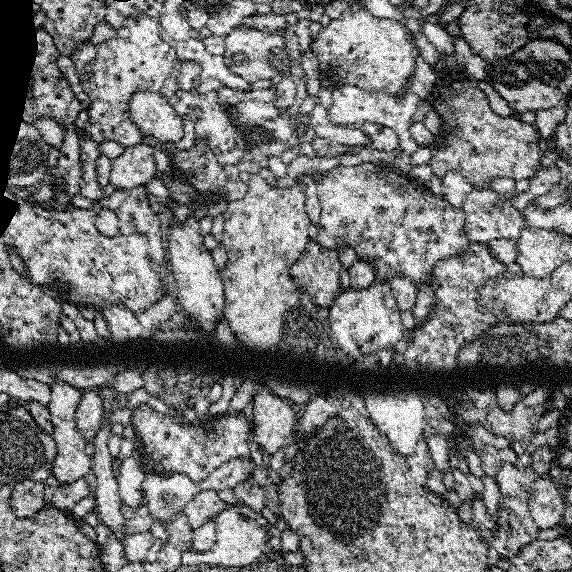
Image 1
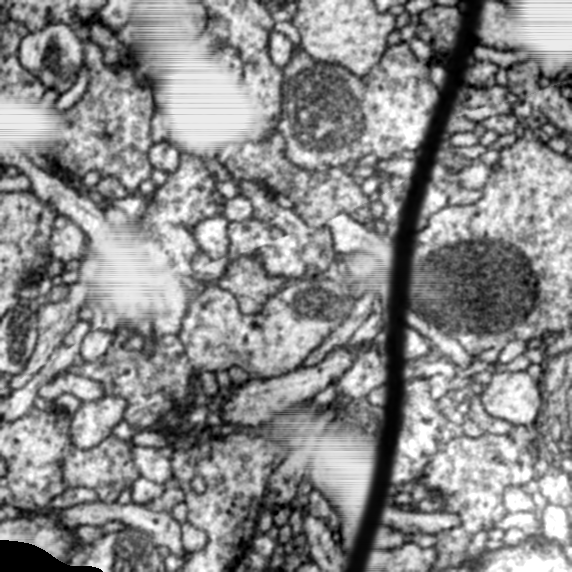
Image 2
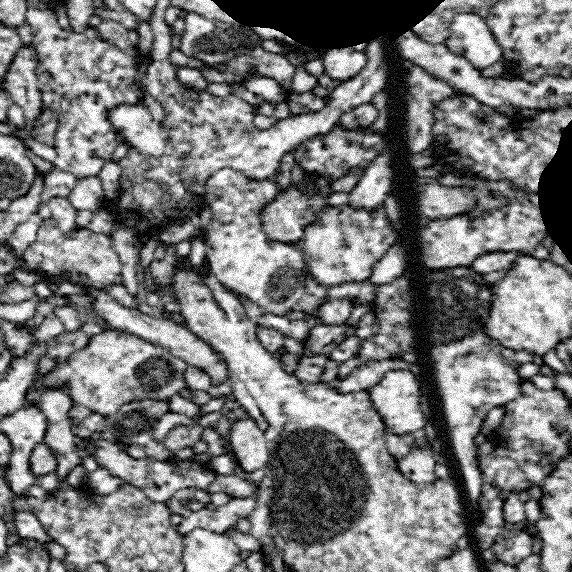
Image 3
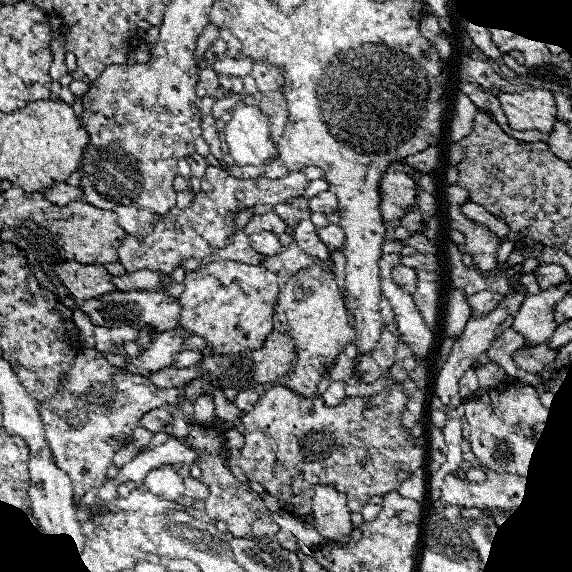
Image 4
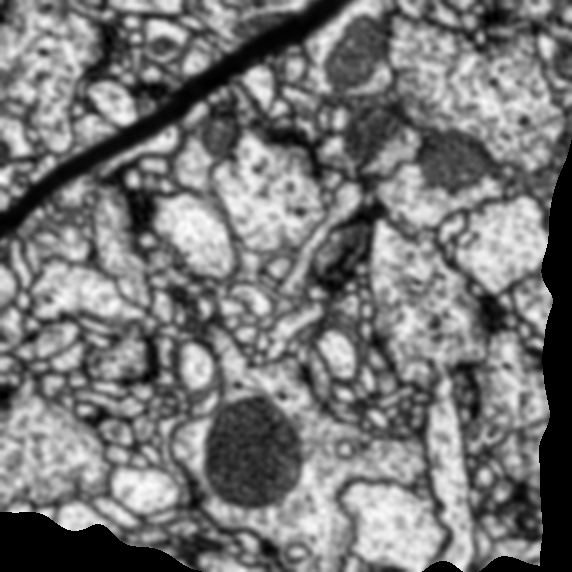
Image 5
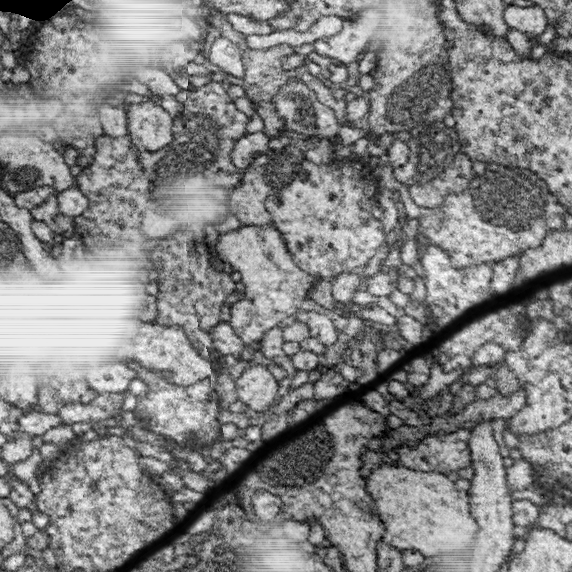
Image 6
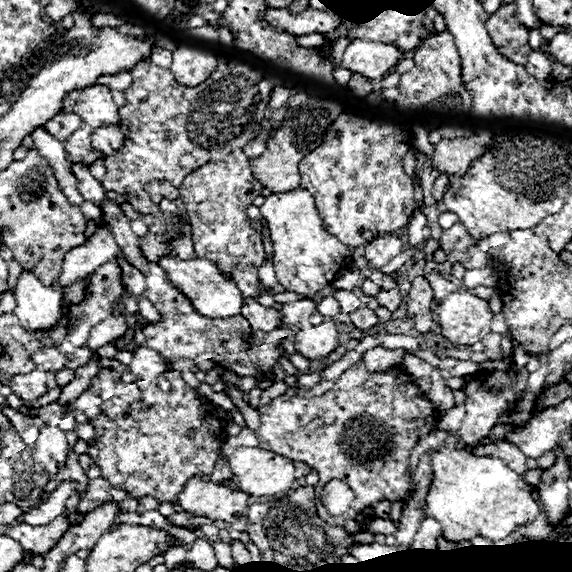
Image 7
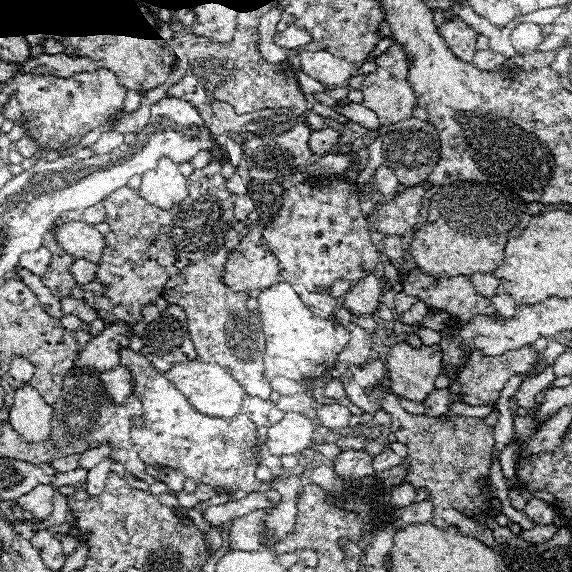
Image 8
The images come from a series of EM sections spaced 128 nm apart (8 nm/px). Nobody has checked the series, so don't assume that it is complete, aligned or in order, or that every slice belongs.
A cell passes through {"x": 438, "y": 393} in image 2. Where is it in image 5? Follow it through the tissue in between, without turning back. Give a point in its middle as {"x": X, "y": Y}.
{"x": 213, "y": 400}

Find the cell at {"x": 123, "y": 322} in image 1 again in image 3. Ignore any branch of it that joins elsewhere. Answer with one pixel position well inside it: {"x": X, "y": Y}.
{"x": 160, "y": 331}

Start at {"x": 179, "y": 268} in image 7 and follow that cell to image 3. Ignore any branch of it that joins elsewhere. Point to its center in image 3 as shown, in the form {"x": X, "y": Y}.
{"x": 117, "y": 368}

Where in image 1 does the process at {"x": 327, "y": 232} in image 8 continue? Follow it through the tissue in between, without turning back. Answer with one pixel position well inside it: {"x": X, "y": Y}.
{"x": 358, "y": 324}

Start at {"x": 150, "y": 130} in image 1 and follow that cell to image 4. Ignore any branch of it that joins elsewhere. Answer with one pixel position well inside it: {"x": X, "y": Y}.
{"x": 331, "y": 512}

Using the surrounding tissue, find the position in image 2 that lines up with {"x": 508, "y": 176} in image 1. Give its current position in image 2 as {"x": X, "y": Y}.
{"x": 150, "y": 98}

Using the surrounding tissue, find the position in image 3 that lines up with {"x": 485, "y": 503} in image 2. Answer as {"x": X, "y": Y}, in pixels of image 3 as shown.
{"x": 95, "y": 546}

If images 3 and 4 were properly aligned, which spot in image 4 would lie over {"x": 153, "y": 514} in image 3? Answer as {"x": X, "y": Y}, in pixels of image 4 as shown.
{"x": 477, "y": 172}

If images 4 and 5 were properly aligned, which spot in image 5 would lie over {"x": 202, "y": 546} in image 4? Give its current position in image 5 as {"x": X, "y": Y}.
{"x": 238, "y": 22}

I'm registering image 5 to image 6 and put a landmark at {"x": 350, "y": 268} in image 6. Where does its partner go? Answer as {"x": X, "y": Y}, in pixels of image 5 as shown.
{"x": 294, "y": 243}

